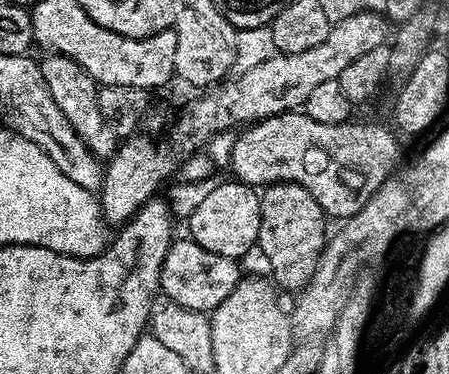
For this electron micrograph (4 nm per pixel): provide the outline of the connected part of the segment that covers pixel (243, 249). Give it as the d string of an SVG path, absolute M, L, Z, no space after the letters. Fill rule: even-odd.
M234 183L209 185L196 196L193 204L195 205L193 216L189 219L187 238L202 259L219 264L250 254L256 248L263 206L262 192L256 187Z

